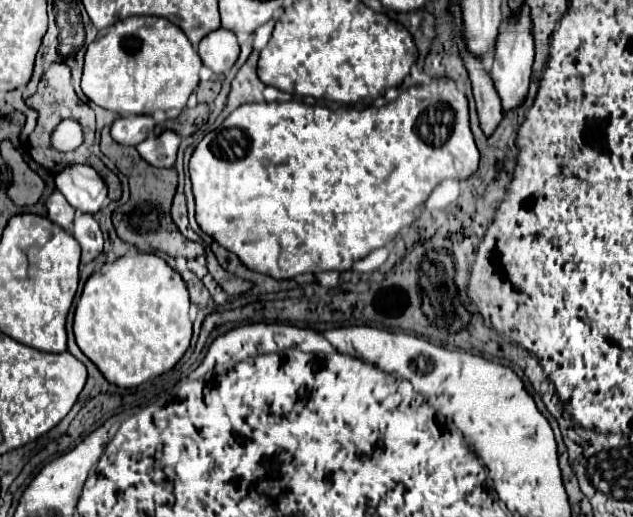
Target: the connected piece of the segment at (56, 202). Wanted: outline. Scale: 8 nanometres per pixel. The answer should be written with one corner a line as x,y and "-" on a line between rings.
53,191
51,197
47,199
47,211
49,211
49,219
67,229
71,223
73,223
73,217
75,217
75,209
65,201
65,197
59,193
59,191

